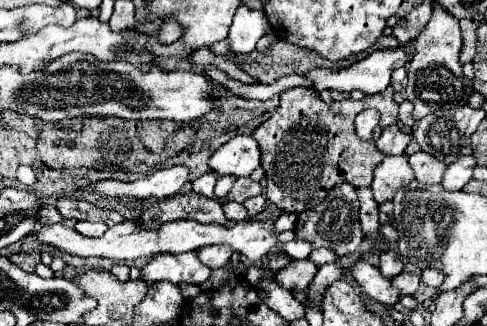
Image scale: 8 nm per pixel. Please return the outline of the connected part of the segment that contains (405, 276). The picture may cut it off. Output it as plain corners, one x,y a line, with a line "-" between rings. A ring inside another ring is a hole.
406,271
392,279
392,285
400,291
400,299
406,295
414,295
418,291
418,283
420,283
420,277
414,273
406,273

